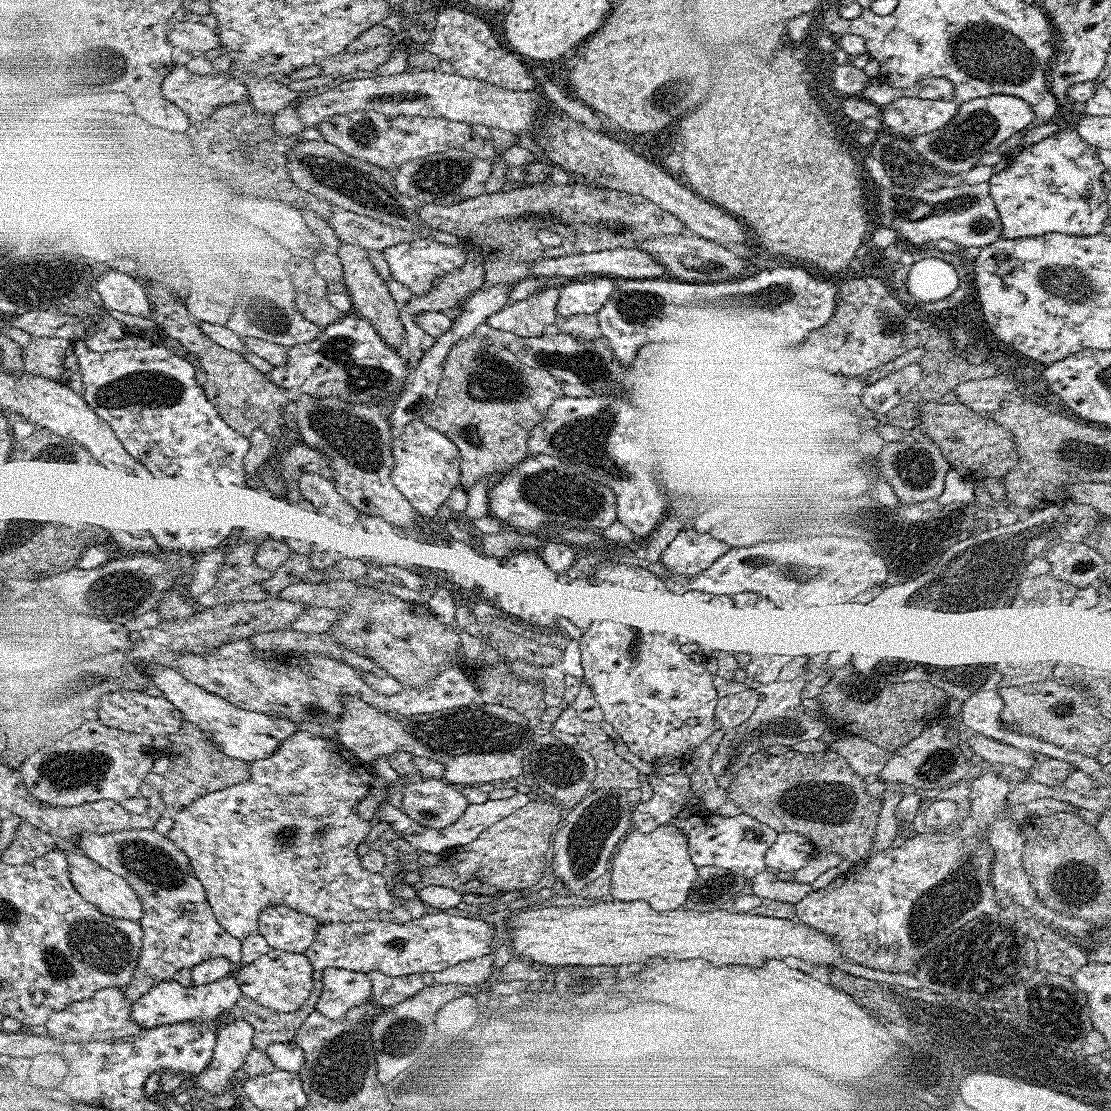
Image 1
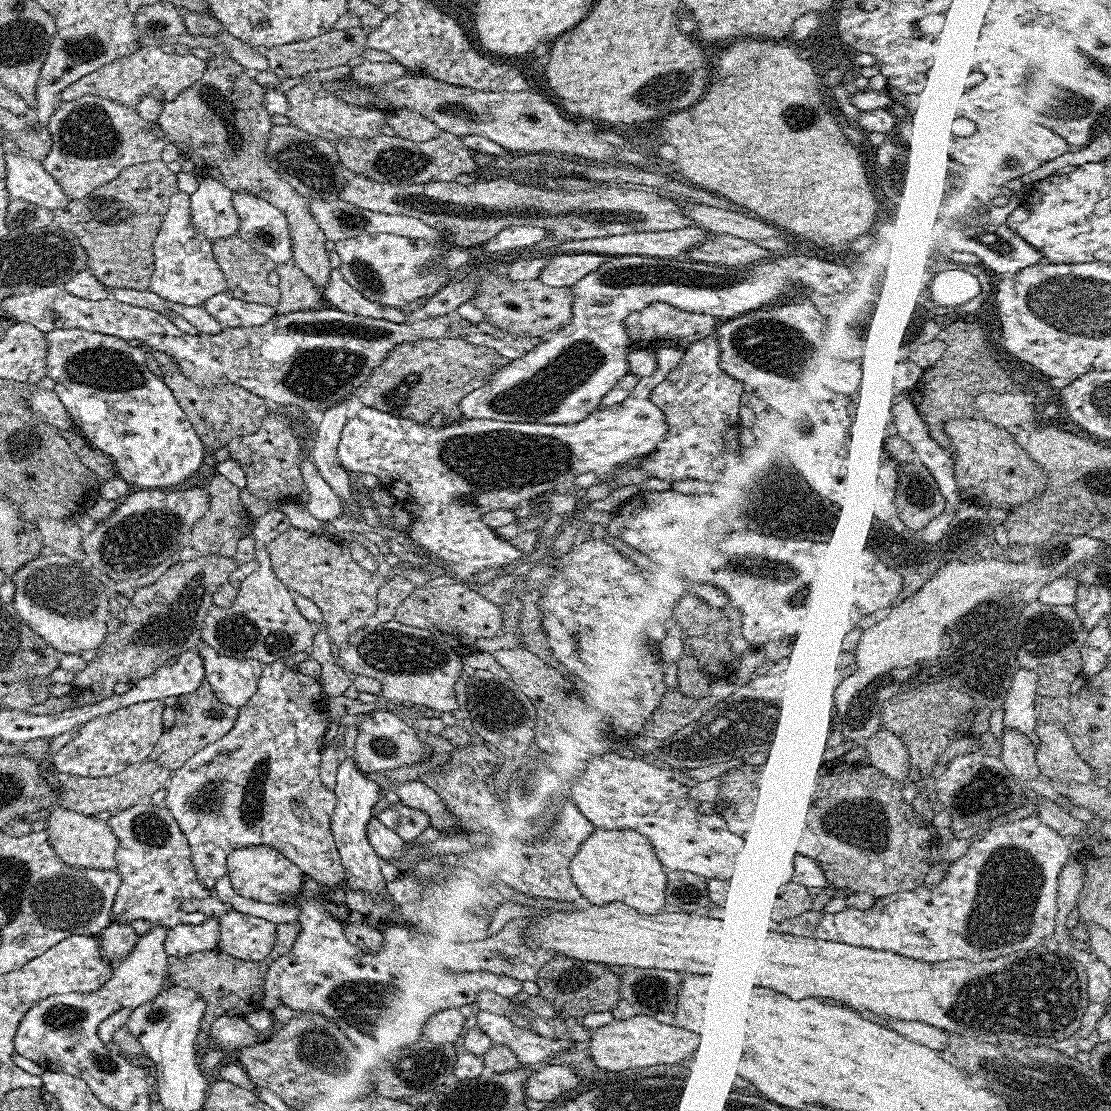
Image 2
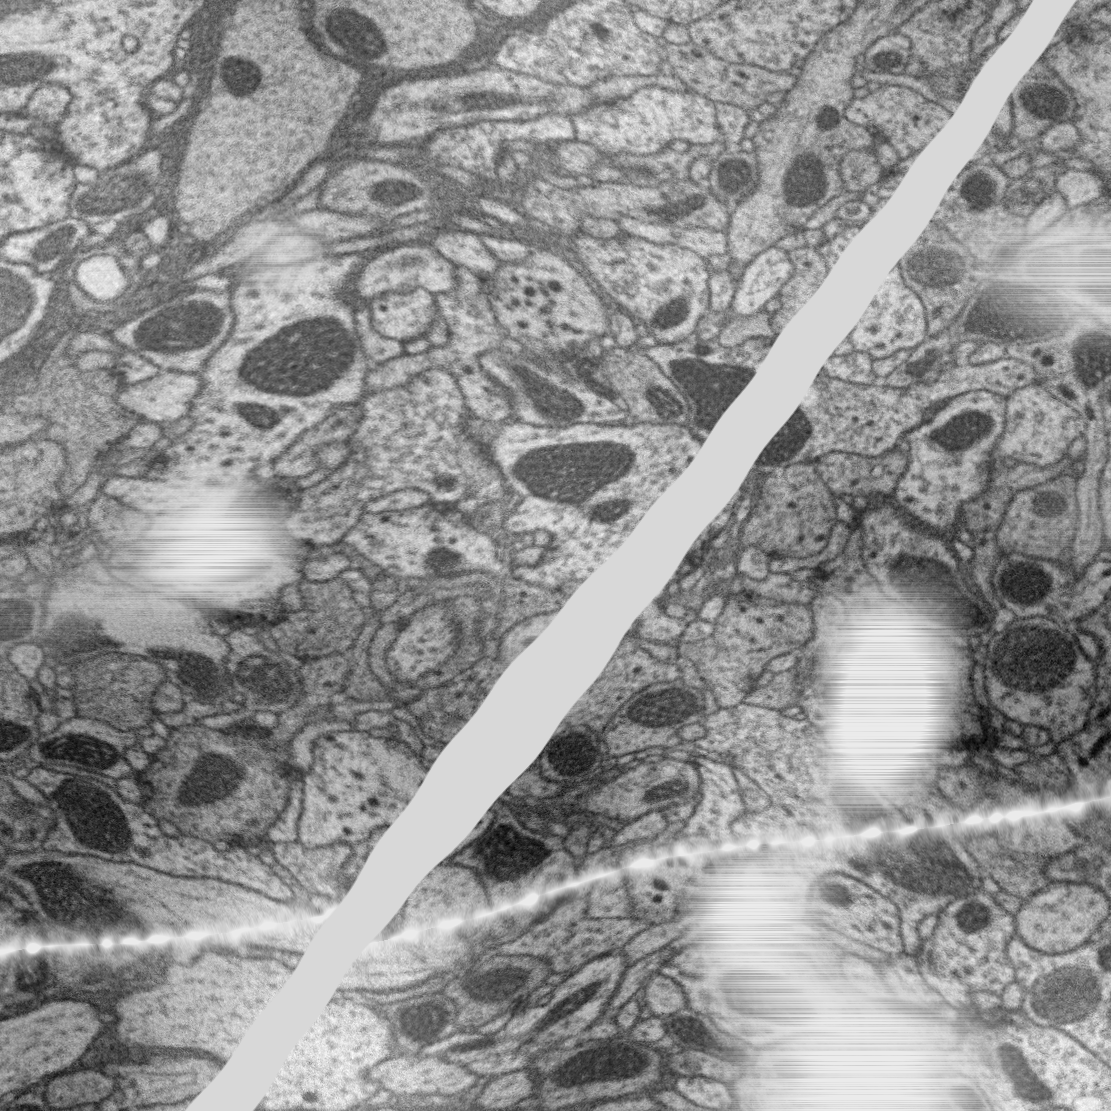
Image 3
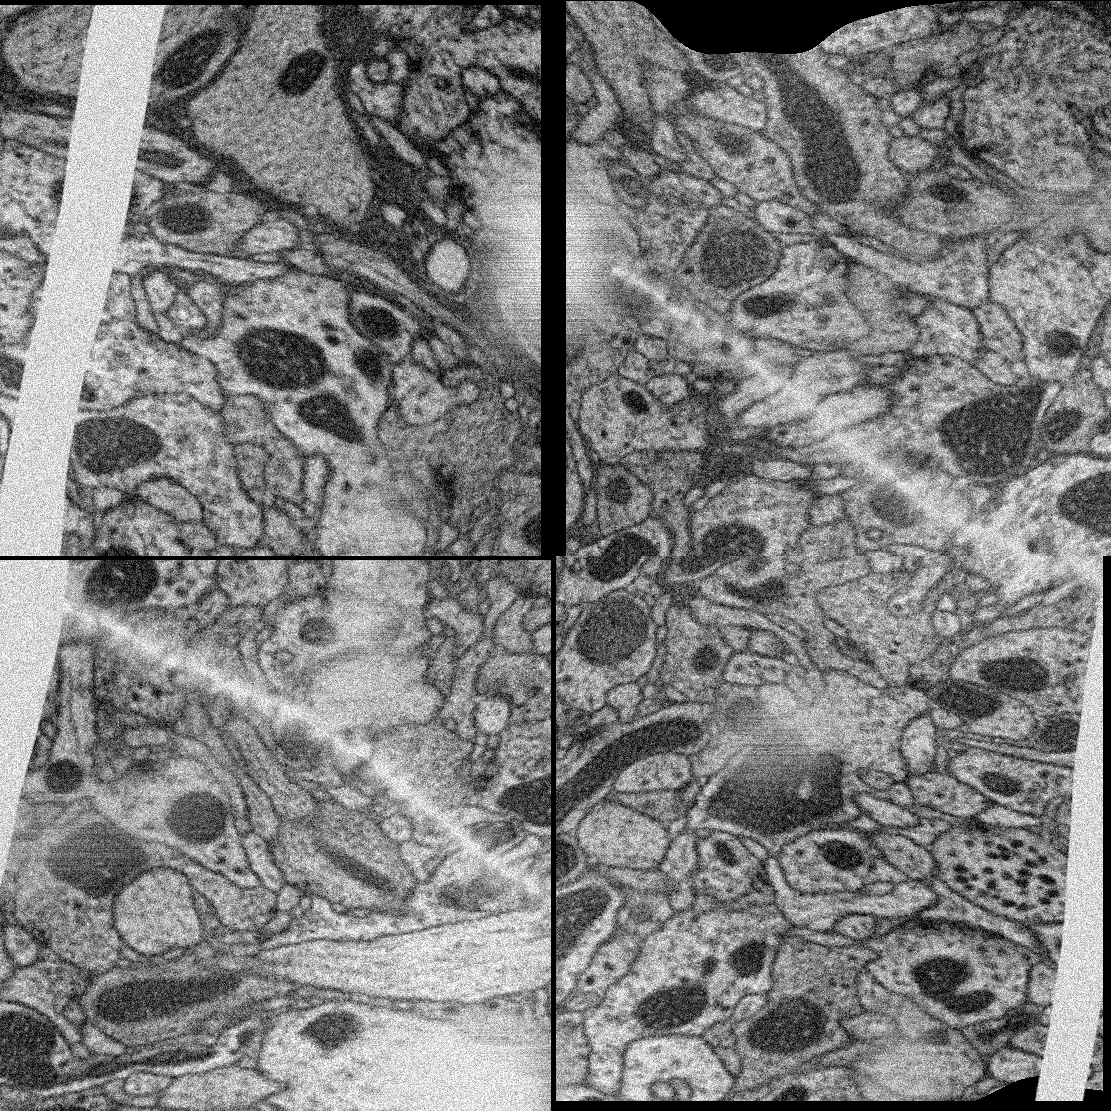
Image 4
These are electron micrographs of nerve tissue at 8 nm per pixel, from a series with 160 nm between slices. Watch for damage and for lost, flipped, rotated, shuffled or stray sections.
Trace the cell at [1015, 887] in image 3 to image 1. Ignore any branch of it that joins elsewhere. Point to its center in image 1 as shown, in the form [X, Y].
[6, 788]

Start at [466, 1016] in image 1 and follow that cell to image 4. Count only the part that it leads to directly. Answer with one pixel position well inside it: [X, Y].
[1046, 988]

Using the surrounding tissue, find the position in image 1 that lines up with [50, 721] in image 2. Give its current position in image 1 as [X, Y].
[14, 751]

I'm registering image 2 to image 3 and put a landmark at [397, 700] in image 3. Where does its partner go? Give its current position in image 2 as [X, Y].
[624, 722]

